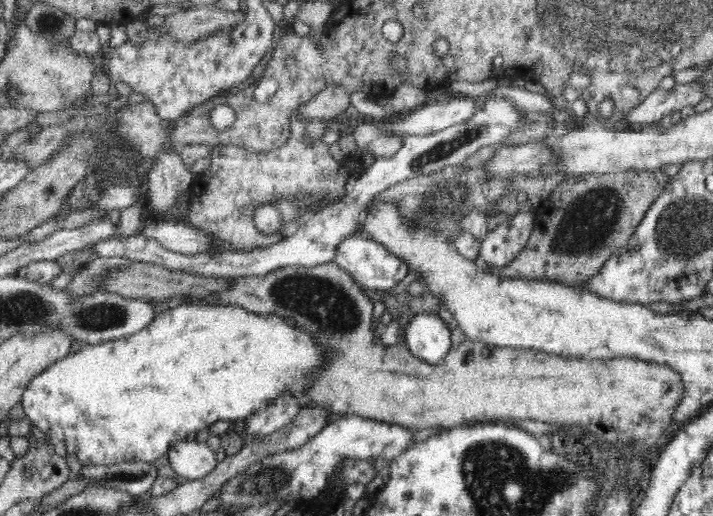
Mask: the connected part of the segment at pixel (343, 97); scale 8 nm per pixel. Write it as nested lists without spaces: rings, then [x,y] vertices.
[[[332,85],[302,103],[298,108],[298,115],[302,115],[302,119],[318,119],[328,123],[344,113],[350,104],[350,94],[346,89]]]

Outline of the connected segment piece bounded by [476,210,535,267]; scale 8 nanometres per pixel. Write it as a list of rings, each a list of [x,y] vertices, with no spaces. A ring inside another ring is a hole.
[[[535,210],[518,212],[488,232],[481,241],[476,263],[502,267],[514,261],[528,243],[534,228],[534,216]]]

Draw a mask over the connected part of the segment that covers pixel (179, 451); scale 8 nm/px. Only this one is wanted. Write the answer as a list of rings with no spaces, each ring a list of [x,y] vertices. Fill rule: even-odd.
[[[177,440],[167,454],[170,466],[182,481],[204,478],[217,465],[216,452],[196,440]]]

